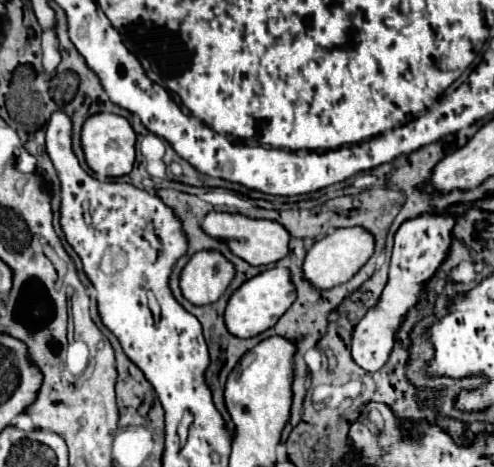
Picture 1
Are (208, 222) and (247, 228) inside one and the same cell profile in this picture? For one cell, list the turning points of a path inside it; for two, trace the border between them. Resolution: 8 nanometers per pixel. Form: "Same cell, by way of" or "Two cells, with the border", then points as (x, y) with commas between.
Same cell, by way of (228, 233)

